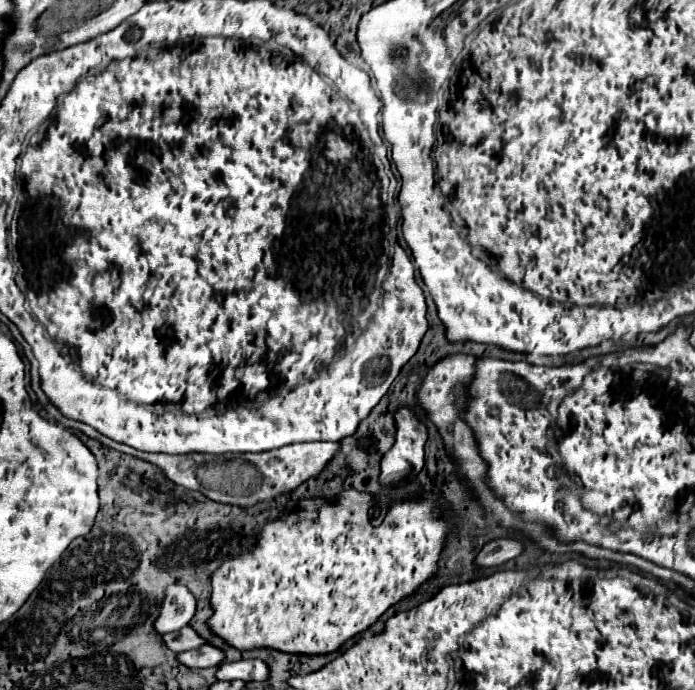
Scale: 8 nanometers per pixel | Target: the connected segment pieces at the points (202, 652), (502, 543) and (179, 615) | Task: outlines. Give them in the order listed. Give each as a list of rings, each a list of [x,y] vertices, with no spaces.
[[[202,644],[200,648],[176,654],[176,660],[180,664],[184,664],[186,668],[210,668],[210,666],[222,664],[224,654],[222,654],[222,650],[218,650],[210,644]]]
[[[498,538],[488,542],[476,556],[478,566],[500,566],[524,552],[524,544],[514,538]]]
[[[170,584],[166,588],[166,596],[162,600],[158,618],[154,620],[154,628],[158,634],[168,634],[184,628],[192,614],[196,612],[196,600],[182,584]]]

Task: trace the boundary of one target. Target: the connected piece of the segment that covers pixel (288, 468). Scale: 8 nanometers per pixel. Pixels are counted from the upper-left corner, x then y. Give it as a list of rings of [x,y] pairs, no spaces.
[[[42,396],[38,400],[46,408],[46,412],[52,418],[56,418],[60,424],[64,424],[66,428],[80,430],[80,432],[88,434],[90,438],[102,442],[104,446],[110,446],[110,448],[114,448],[118,452],[136,456],[140,460],[146,460],[146,462],[158,466],[168,480],[172,480],[174,484],[178,484],[178,486],[182,486],[186,490],[196,490],[196,492],[204,494],[206,498],[210,498],[214,502],[234,504],[234,506],[258,504],[258,502],[276,498],[278,494],[284,494],[288,490],[294,490],[304,480],[316,476],[326,466],[326,462],[332,460],[332,454],[336,454],[336,446],[338,446],[338,442],[300,442],[300,444],[282,446],[282,448],[276,448],[276,450],[270,450],[270,452],[258,452],[258,454],[182,454],[182,456],[150,454],[150,452],[140,452],[140,450],[134,450],[134,448],[130,448],[126,444],[114,442],[108,436],[94,430],[92,426],[86,426],[86,424],[80,424],[76,420],[66,418],[48,400],[48,396]]]

